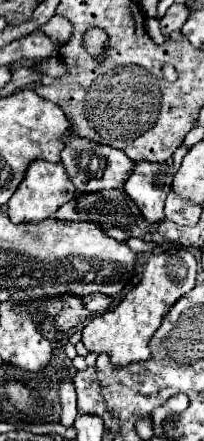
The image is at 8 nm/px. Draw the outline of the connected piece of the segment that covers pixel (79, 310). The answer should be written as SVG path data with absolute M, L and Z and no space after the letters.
M64 295L62 299L64 299L66 305L64 305L62 313L52 319L54 325L56 325L56 329L60 329L60 331L70 331L72 327L84 323L84 321L90 317L90 313L84 309L82 301L80 301L76 295Z

